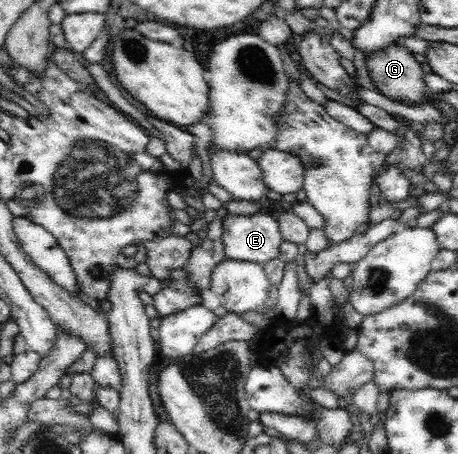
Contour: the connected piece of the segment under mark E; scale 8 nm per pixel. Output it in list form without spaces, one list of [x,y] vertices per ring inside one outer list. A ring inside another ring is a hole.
[[[264,210],[255,212],[251,216],[246,214],[230,213],[221,218],[222,244],[227,259],[250,261],[261,265],[273,260],[279,255],[279,246],[282,244],[280,230],[275,217]]]

